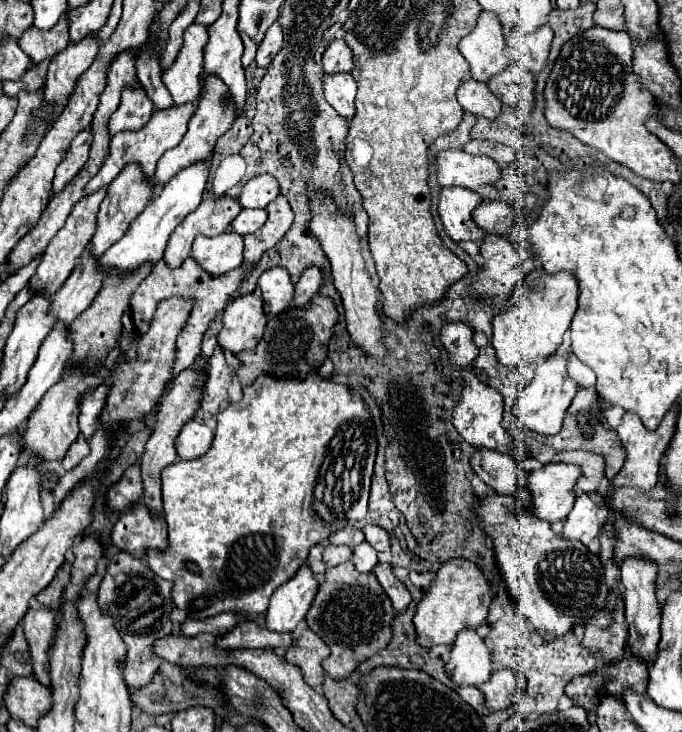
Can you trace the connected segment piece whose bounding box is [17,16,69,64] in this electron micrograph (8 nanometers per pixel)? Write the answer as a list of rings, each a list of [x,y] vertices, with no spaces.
[[[67,16],[51,28],[51,32],[35,32],[35,28],[27,30],[19,38],[19,48],[33,60],[33,64],[39,64],[43,60],[55,58],[59,52],[63,52],[69,44],[69,28],[67,28]]]

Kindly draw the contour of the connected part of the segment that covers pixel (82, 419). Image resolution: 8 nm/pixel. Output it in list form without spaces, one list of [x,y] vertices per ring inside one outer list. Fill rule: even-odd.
[[[105,382],[105,384],[97,386],[93,392],[87,392],[79,400],[79,428],[85,438],[91,438],[99,426],[99,412],[103,410],[107,388],[109,388],[109,384]]]

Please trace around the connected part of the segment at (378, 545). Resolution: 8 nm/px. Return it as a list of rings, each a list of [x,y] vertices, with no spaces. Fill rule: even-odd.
[[[367,524],[363,532],[365,532],[365,542],[371,544],[377,552],[389,552],[389,534],[383,532],[383,528]]]

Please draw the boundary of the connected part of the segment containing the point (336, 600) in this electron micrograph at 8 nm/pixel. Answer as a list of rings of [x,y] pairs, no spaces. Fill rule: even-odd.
[[[351,562],[327,568],[325,582],[323,586],[319,586],[319,592],[307,612],[305,622],[323,638],[323,642],[331,650],[331,656],[323,662],[323,670],[333,680],[349,678],[359,664],[377,654],[377,650],[387,648],[391,640],[391,622],[395,618],[395,612],[403,614],[411,604],[411,594],[407,592],[405,584],[393,574],[389,564],[377,564],[375,576],[355,572],[355,566]]]

